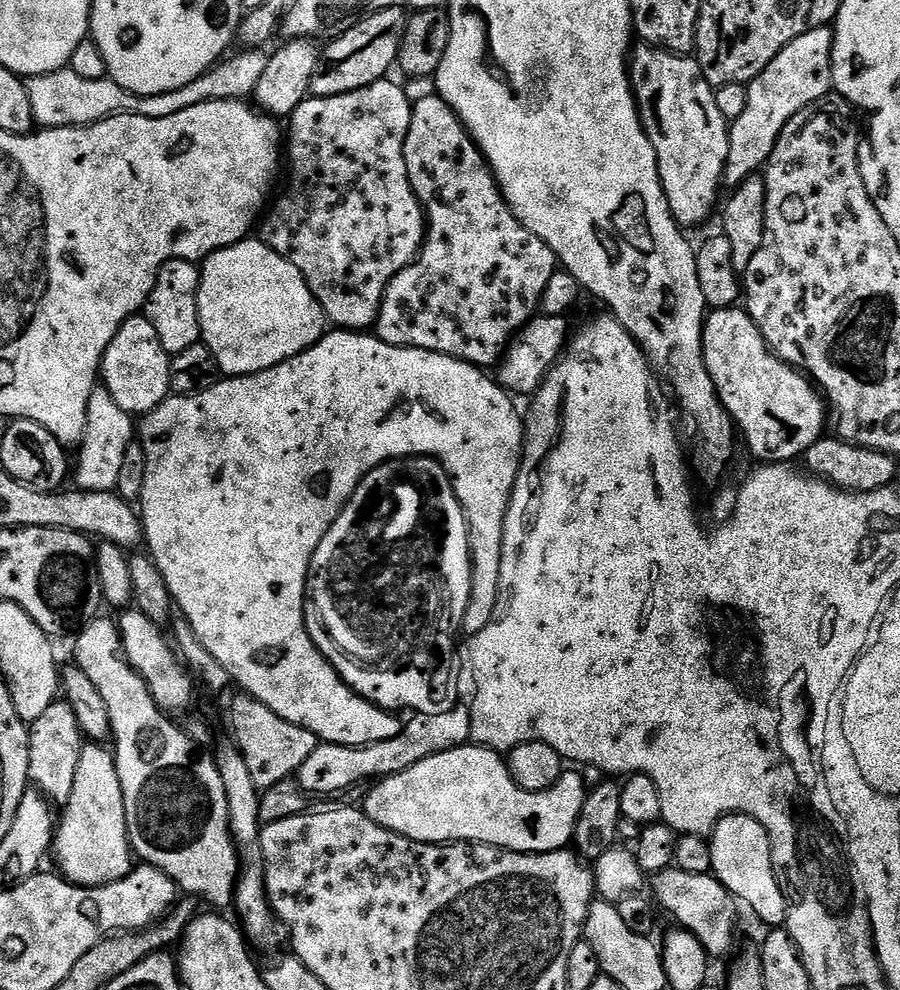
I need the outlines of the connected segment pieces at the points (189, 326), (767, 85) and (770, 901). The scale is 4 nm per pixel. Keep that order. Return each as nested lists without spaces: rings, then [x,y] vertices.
[[[171,260],[160,268],[154,286],[148,295],[148,303],[142,312],[147,316],[150,326],[158,334],[158,342],[168,352],[169,357],[190,350],[190,346],[201,343],[200,319],[198,318],[198,286],[200,268],[194,260]]]
[[[831,27],[815,28],[790,42],[778,55],[773,58],[748,85],[748,101],[742,118],[731,121],[728,130],[728,161],[724,167],[723,183],[729,189],[738,187],[746,182],[748,176],[755,176],[767,165],[770,154],[778,142],[778,138],[784,133],[784,127],[806,106],[816,104],[825,99],[833,91],[832,86],[832,33]]]
[[[733,814],[722,817],[710,833],[712,845],[711,875],[726,886],[726,890],[741,905],[744,904],[764,926],[780,926],[788,919],[788,899],[780,888],[772,865],[772,847],[768,832],[757,820]]]

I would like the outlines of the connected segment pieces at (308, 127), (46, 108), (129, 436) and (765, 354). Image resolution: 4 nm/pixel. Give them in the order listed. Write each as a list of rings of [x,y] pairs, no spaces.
[[[385,78],[366,86],[362,90],[354,90],[350,94],[338,94],[337,96],[312,96],[302,101],[292,111],[290,119],[286,124],[286,168],[292,173],[288,176],[288,189],[281,194],[271,205],[270,211],[263,217],[258,228],[259,239],[263,240],[266,246],[270,246],[282,258],[286,258],[302,274],[306,286],[314,294],[314,298],[322,306],[324,315],[329,325],[340,330],[368,330],[375,325],[382,298],[386,294],[386,286],[406,267],[411,264],[420,254],[424,246],[426,235],[426,217],[424,209],[420,206],[420,200],[414,194],[410,186],[410,178],[406,170],[406,158],[404,147],[406,146],[406,134],[410,130],[410,118],[412,117],[411,100],[406,98],[403,87],[398,83],[391,84],[391,79]]]
[[[250,48],[240,51],[238,56],[229,55],[215,64],[206,74],[202,74],[190,86],[182,86],[182,90],[174,90],[170,94],[157,96],[135,96],[133,92],[122,90],[113,80],[91,80],[81,78],[71,70],[61,70],[33,76],[27,81],[30,106],[41,129],[45,128],[82,128],[96,124],[108,116],[135,114],[146,118],[166,118],[170,114],[178,114],[178,110],[186,110],[186,106],[198,106],[202,102],[215,100],[247,101],[255,93],[262,73],[266,71],[269,53],[264,48]]]
[[[102,387],[90,394],[88,403],[88,421],[84,440],[78,446],[80,457],[74,460],[75,487],[81,492],[110,492],[118,482],[118,473],[122,470],[122,458],[126,450],[134,443],[134,420],[114,398]]]
[[[743,307],[718,308],[707,313],[704,322],[704,365],[714,382],[716,395],[732,417],[732,423],[738,429],[739,435],[740,432],[744,435],[756,462],[788,464],[799,461],[804,452],[810,450],[810,446],[814,446],[814,442],[825,435],[824,420],[826,424],[830,416],[825,397],[805,373],[786,361],[779,360],[772,353],[758,326]]]

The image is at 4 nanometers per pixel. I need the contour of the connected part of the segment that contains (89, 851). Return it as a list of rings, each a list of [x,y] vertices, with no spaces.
[[[88,742],[81,747],[78,770],[74,773],[74,790],[70,790],[68,803],[63,805],[64,817],[61,820],[59,817],[54,828],[54,856],[56,852],[59,875],[82,888],[97,888],[99,884],[120,880],[134,867],[134,853],[128,841],[126,810],[122,798],[122,782],[118,782],[116,757],[104,747],[100,742]]]

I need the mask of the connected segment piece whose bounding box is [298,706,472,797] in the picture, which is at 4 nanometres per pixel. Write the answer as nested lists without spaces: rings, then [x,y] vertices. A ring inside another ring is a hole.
[[[457,706],[451,708],[446,714],[416,714],[411,717],[412,721],[405,723],[400,733],[386,742],[374,742],[364,748],[351,748],[350,746],[338,746],[337,744],[317,743],[314,754],[302,762],[298,773],[298,783],[303,792],[316,796],[332,796],[342,794],[347,788],[355,784],[375,781],[377,778],[393,776],[399,772],[405,772],[410,766],[422,762],[439,752],[448,752],[452,748],[463,748],[472,740],[472,713],[467,707]]]

